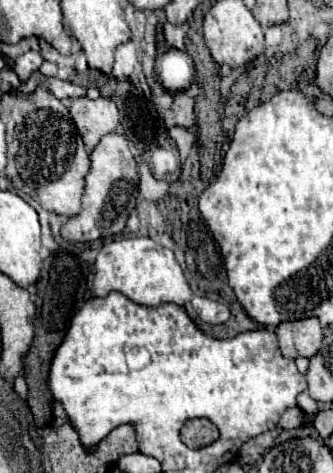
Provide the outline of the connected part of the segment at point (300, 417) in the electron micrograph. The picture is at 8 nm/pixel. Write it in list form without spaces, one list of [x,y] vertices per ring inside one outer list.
[[[290,407],[282,413],[282,419],[280,419],[282,429],[296,429],[302,423],[304,423],[304,411],[300,407]]]

